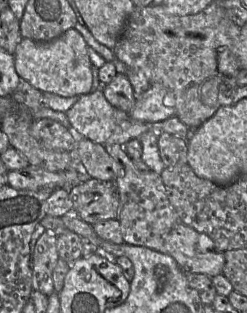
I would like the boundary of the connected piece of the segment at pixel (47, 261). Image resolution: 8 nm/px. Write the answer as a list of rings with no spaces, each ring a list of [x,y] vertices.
[[[44,231],[35,243],[32,254],[32,288],[49,296],[54,291],[53,270],[59,259],[57,236]]]

